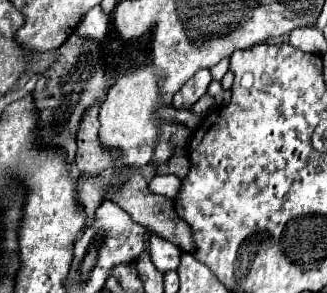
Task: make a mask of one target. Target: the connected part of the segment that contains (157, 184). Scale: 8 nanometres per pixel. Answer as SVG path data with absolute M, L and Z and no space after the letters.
M155 175L153 181L149 183L149 189L153 193L167 195L171 201L175 201L175 195L179 193L179 183L181 179L177 175Z

